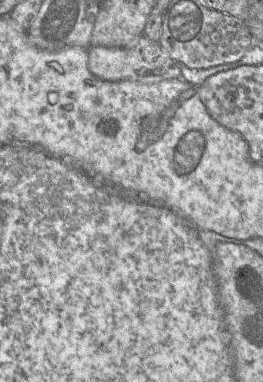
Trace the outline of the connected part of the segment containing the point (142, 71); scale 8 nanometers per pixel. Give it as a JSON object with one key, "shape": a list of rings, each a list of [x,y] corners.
{"shape":[[[141,35],[133,43],[124,47],[90,46],[88,49],[88,69],[97,78],[118,82],[157,82],[181,77],[179,64],[172,60],[158,42]]]}

